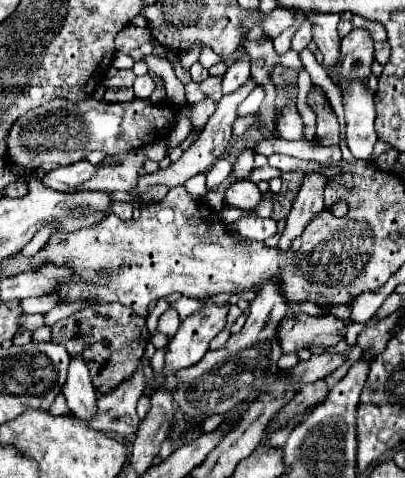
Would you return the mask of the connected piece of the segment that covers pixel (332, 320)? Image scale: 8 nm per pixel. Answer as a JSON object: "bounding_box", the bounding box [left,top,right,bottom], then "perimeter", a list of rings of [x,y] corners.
{"bounding_box":[277,315,353,353],"perimeter":[[[285,315],[281,319],[277,337],[283,353],[295,353],[303,347],[335,347],[347,335],[353,319],[339,319],[335,315]]]}

